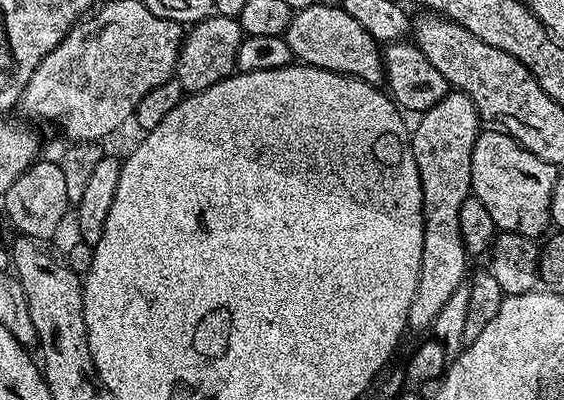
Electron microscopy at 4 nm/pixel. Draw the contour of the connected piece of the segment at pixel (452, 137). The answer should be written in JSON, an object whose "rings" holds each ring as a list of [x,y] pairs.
{"rings":[[[451,90],[439,103],[420,115],[419,124],[414,126],[410,135],[412,157],[415,158],[416,169],[419,170],[421,184],[421,205],[423,206],[423,257],[420,262],[419,283],[412,298],[409,311],[409,328],[414,333],[424,332],[431,322],[435,322],[439,310],[443,310],[444,303],[464,283],[465,270],[469,255],[462,238],[461,212],[463,202],[472,193],[471,180],[471,153],[474,149],[477,136],[481,131],[481,123],[474,103],[466,95]]]}

